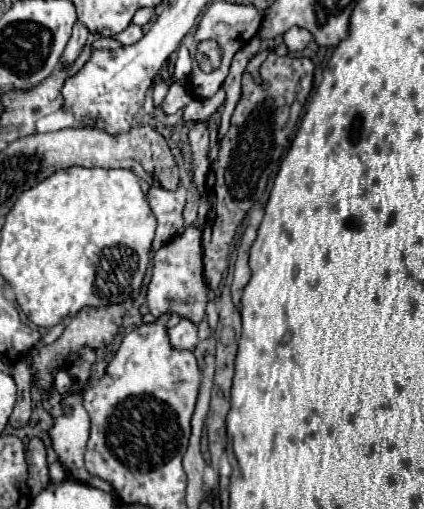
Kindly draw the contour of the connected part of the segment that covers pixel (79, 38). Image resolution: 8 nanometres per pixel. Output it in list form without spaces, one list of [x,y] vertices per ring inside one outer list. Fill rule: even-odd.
[[[77,20],[75,26],[73,26],[73,34],[71,34],[71,38],[69,38],[67,46],[65,46],[65,52],[63,52],[63,64],[65,64],[65,66],[69,66],[69,64],[77,58],[79,50],[81,50],[81,48],[85,46],[85,42],[87,42],[87,34],[89,34],[89,30],[85,28],[85,24]]]

